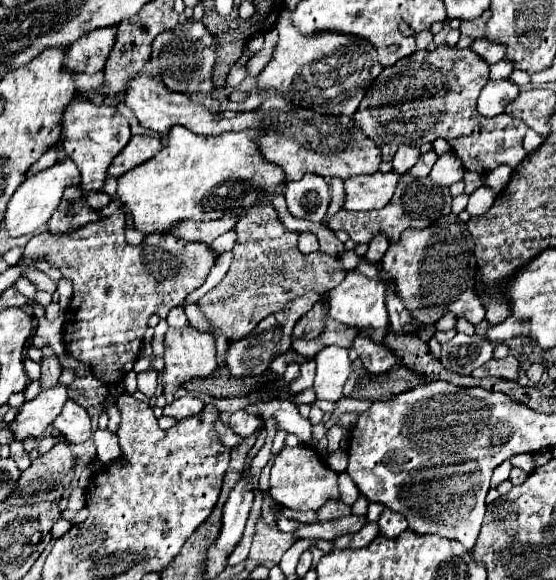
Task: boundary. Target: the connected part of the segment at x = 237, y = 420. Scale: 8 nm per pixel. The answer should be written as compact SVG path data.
M244 410L234 412L232 418L230 418L230 424L232 424L232 430L242 438L248 438L248 436L252 436L252 434L256 434L256 432L260 432L264 428L264 420L262 418L250 416Z

